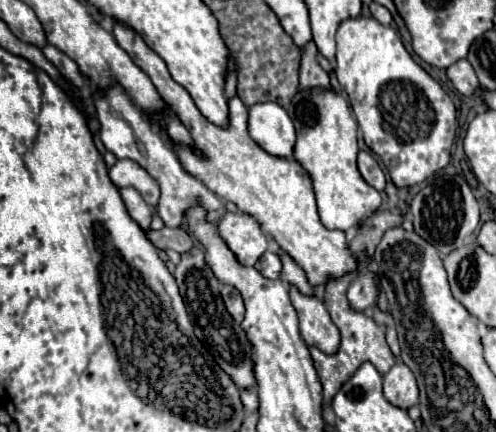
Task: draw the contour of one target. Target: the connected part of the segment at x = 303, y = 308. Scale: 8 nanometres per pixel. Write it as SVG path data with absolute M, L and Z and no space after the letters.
M297 288L289 290L291 304L299 316L299 332L307 346L315 346L325 354L335 354L339 348L339 330L333 324L323 300L305 296Z

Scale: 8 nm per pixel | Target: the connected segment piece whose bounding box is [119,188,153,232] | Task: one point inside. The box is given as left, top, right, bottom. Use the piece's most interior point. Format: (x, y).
(138, 210)

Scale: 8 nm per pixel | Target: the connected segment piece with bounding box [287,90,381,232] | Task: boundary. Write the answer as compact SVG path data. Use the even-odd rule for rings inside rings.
M307 90L297 92L287 112L297 130L293 158L313 180L319 216L325 228L345 232L361 226L381 206L381 194L365 184L357 170L357 122L349 110L349 102L331 90Z

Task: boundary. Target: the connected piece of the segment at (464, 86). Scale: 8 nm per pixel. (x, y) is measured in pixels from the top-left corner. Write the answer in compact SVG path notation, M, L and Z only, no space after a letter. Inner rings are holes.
M457 60L447 68L447 78L453 82L453 88L461 96L471 96L479 88L477 76L473 72L473 66L467 60Z

